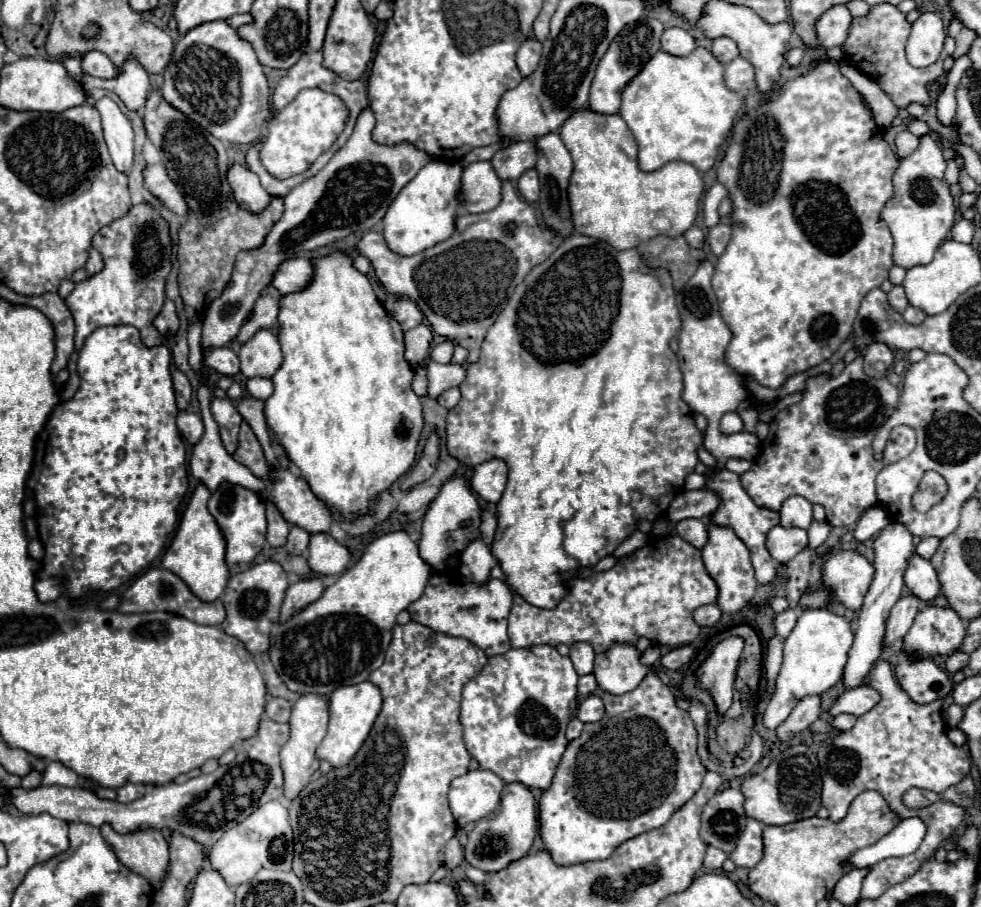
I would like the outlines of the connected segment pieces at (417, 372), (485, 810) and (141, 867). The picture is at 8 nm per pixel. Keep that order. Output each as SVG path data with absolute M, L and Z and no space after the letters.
M414 365L412 389L414 389L418 395L426 395L426 371L424 371L422 365Z
M486 769L468 771L466 775L452 779L448 799L456 823L466 825L488 817L498 807L502 787L504 781L494 771Z
M102 825L104 841L114 849L120 863L134 873L148 877L154 889L160 887L168 867L168 841L156 829L140 829L134 833L116 833L112 825Z

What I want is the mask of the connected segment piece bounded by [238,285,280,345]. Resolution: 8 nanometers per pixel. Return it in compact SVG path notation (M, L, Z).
M268 285L266 289L262 289L254 309L252 309L252 317L244 323L244 327L238 333L238 343L246 343L258 329L264 327L272 327L276 323L278 317L278 299L280 293L276 289L272 289L272 285Z

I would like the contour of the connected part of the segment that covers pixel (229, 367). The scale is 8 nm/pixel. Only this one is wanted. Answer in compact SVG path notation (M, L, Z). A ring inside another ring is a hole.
M218 347L218 349L210 349L206 355L204 355L204 363L222 373L222 375L228 375L228 377L234 377L236 373L240 373L240 361L238 361L238 355L230 349L230 347Z

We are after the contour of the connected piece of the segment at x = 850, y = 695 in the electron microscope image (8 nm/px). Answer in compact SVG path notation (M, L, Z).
M860 685L860 687L854 687L854 689L846 689L844 693L840 693L832 707L830 707L830 715L836 717L840 713L850 713L850 715L864 715L866 711L870 711L876 703L880 701L880 695L868 687L868 685Z

